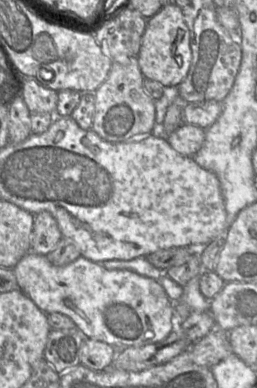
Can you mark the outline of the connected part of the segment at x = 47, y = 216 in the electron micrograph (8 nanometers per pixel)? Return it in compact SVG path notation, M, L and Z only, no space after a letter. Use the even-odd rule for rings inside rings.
M42 211L34 216L31 238L31 251L39 255L47 255L53 251L63 235L56 219L48 211Z

